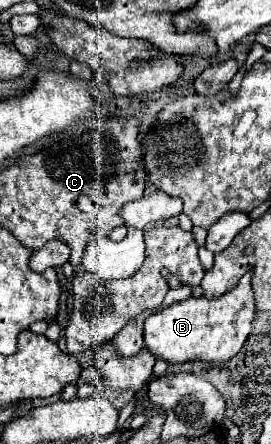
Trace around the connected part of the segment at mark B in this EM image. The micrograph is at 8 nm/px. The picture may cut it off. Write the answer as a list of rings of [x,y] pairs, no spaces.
[[[253,273],[243,275],[241,281],[239,281],[239,285],[237,285],[235,289],[231,289],[229,293],[221,295],[219,299],[189,297],[189,299],[185,299],[185,301],[179,301],[179,303],[169,305],[169,307],[165,307],[165,309],[161,309],[161,311],[157,311],[157,313],[151,313],[151,315],[145,319],[145,347],[147,347],[153,355],[157,355],[157,357],[161,357],[161,359],[165,359],[165,361],[169,361],[169,363],[185,363],[185,361],[209,361],[209,363],[221,363],[221,361],[229,361],[231,357],[235,357],[235,355],[239,353],[239,349],[243,347],[243,343],[247,341],[247,337],[251,335],[251,329],[253,329],[253,319],[255,319],[255,297],[253,297],[253,287],[251,287],[251,277],[253,277]]]

